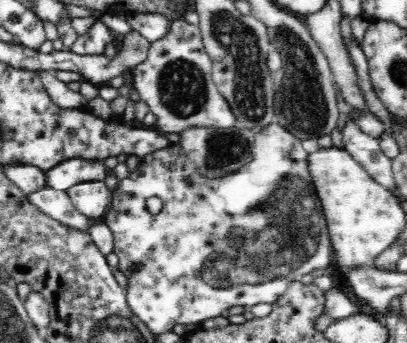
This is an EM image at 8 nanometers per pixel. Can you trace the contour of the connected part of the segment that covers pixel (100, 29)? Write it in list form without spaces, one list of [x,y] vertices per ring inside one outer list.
[[[98,19],[84,35],[77,37],[69,49],[81,56],[102,55],[106,45],[112,43],[117,47],[122,37],[122,33],[112,30]]]

